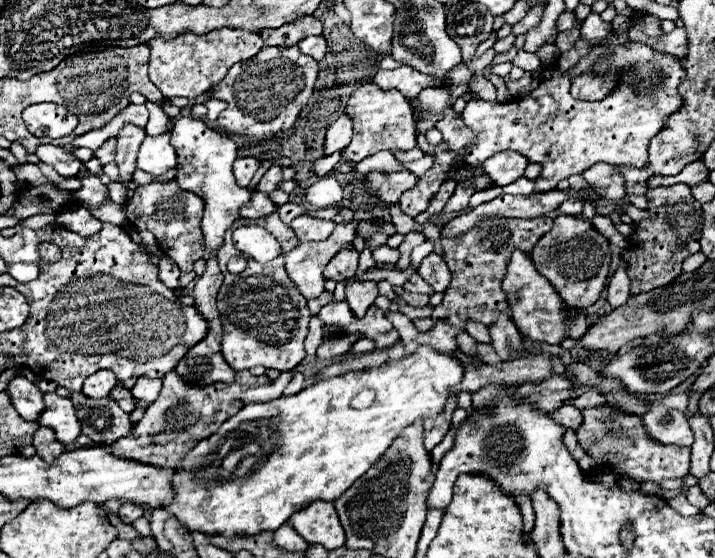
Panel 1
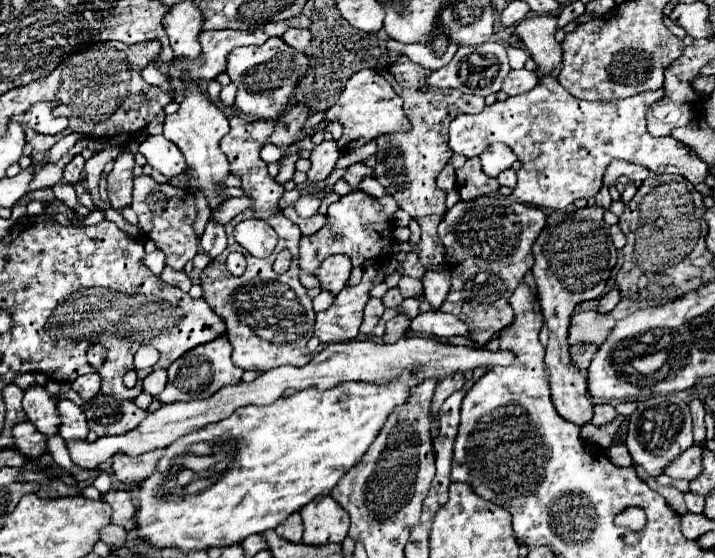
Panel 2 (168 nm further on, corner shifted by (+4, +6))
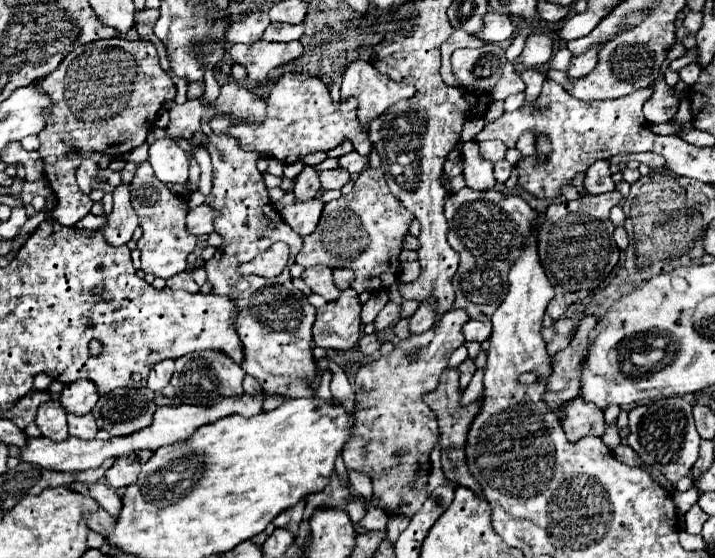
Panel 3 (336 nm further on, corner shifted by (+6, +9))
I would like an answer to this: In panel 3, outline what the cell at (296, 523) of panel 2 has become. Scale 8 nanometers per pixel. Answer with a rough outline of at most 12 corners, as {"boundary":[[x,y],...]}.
{"boundary":[[304,499],[284,509],[274,519],[276,527],[298,531],[304,513]]}

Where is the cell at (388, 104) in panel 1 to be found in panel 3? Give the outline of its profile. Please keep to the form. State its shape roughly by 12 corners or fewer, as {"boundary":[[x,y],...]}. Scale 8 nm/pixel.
{"boundary":[[354,61],[344,73],[342,101],[360,101],[360,123],[414,95],[368,61]]}

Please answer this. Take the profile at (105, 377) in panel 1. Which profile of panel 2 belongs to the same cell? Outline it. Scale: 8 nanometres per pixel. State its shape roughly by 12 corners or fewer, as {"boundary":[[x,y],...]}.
{"boundary":[[98,372],[78,376],[72,388],[90,400],[100,392]]}

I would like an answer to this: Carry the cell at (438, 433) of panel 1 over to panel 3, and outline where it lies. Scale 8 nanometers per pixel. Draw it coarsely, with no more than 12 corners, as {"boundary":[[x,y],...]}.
{"boundary":[[466,357],[460,369],[460,387],[468,387],[476,365]]}

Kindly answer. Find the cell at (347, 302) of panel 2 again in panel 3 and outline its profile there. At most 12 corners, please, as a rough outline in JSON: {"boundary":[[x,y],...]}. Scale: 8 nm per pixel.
{"boundary":[[358,293],[316,311],[316,347],[348,351],[360,339]]}

